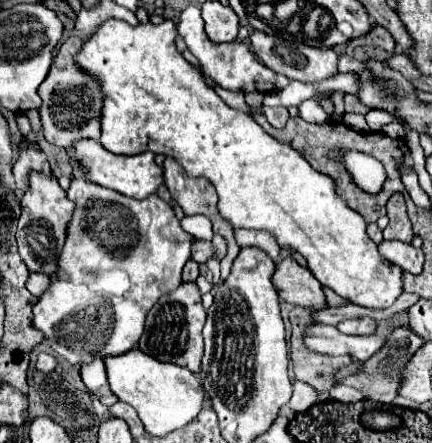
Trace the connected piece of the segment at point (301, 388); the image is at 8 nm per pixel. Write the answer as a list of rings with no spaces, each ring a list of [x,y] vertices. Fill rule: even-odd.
[[[294,381],[294,391],[292,391],[292,397],[290,397],[290,401],[288,401],[288,407],[290,407],[294,413],[306,411],[306,407],[314,405],[316,401],[318,401],[318,393],[314,393],[310,385],[300,383],[300,381]]]

